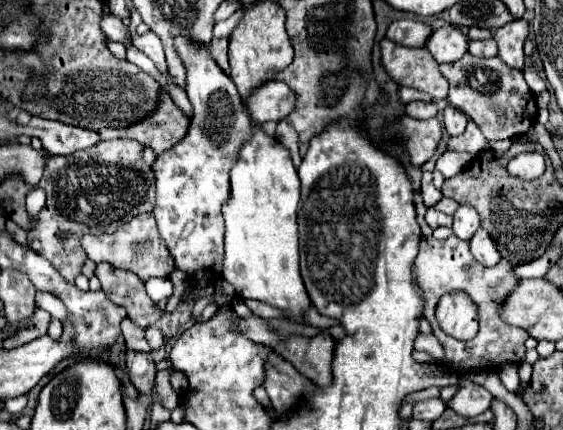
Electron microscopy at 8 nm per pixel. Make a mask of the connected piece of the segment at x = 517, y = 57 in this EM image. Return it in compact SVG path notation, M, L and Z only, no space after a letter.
M513 20L493 32L493 40L499 46L499 58L517 70L525 68L525 54L523 42L529 34L529 26L525 20Z

